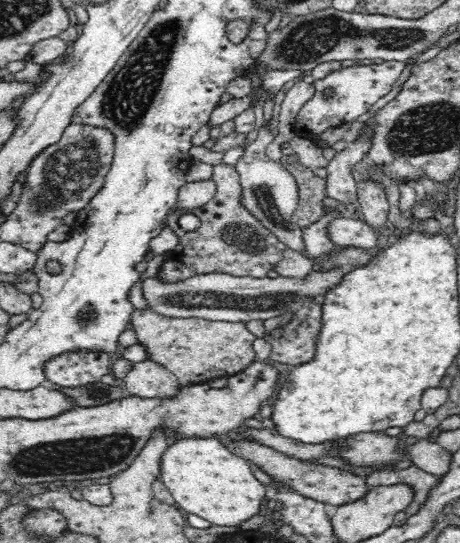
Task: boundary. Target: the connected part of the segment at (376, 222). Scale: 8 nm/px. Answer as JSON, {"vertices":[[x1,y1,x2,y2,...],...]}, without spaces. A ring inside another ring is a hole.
{"vertices":[[371,179,356,183,356,189,357,201,361,213,363,213,363,218,365,218,364,223,373,227,379,233,388,221,387,213,389,213,390,207,385,189]]}

